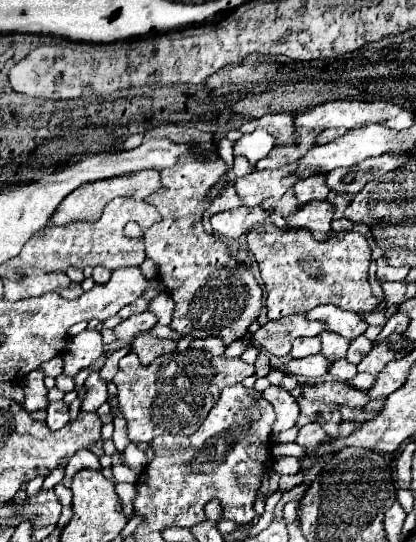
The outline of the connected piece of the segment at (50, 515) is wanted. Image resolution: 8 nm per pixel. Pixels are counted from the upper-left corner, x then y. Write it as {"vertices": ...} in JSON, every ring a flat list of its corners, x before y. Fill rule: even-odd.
{"vertices":[[40,490,36,496,32,496,28,500,28,506,36,514,36,524,38,526,56,524,58,518,60,518,62,504,60,504,60,500,56,498,56,494,52,490]]}

